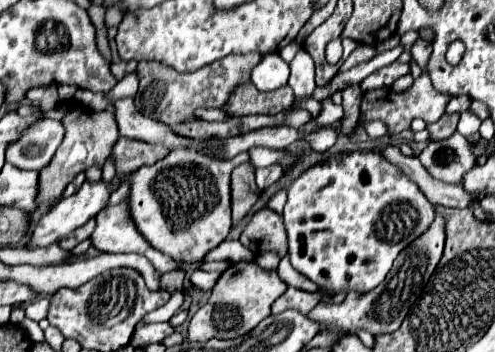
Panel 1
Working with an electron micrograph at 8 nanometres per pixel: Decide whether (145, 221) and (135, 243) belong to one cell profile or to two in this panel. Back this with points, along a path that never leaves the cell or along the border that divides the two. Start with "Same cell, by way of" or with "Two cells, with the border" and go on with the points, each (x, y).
Two cells, with the border (126, 201), (130, 206), (131, 220), (134, 220), (138, 231), (150, 242), (152, 247), (170, 256), (180, 264)

